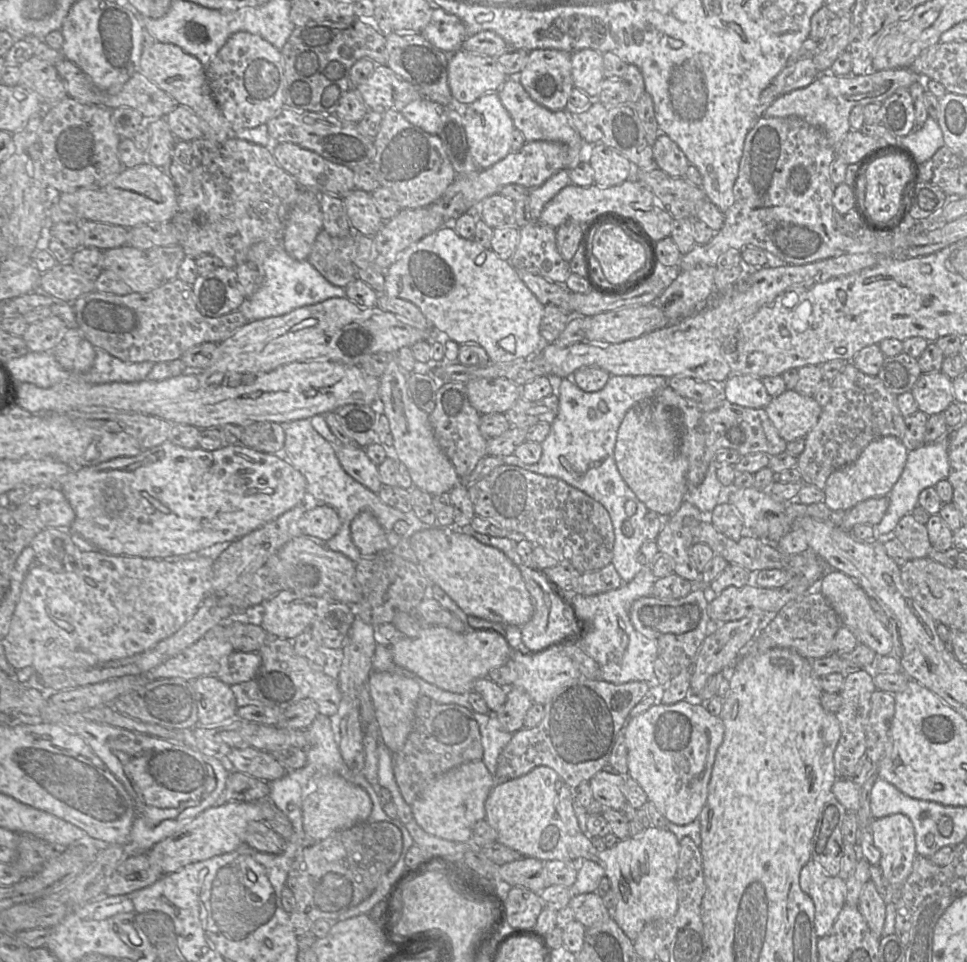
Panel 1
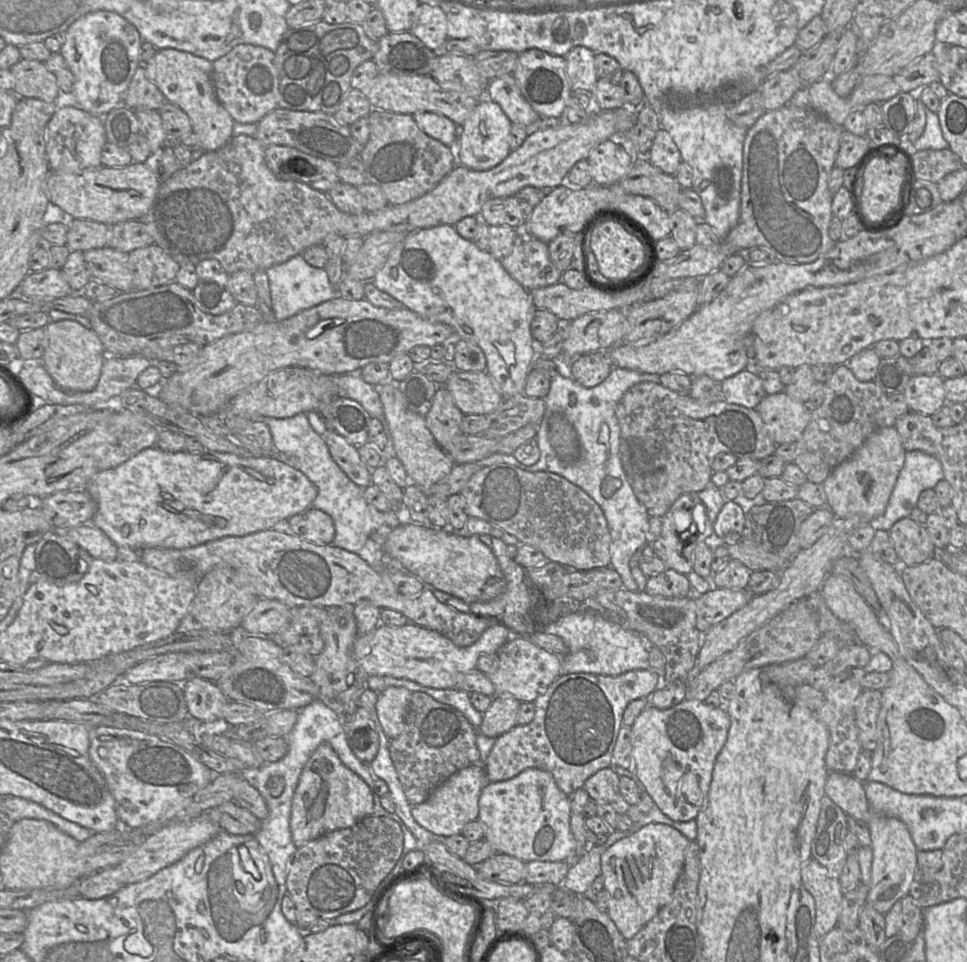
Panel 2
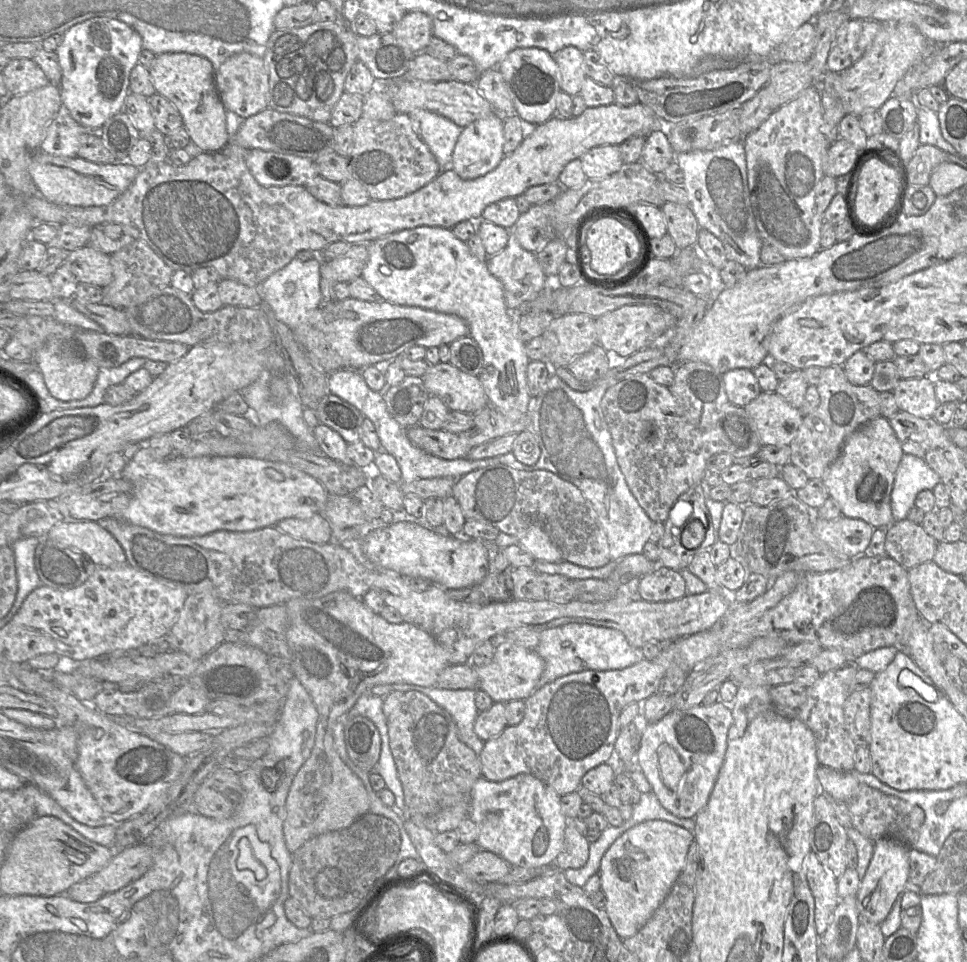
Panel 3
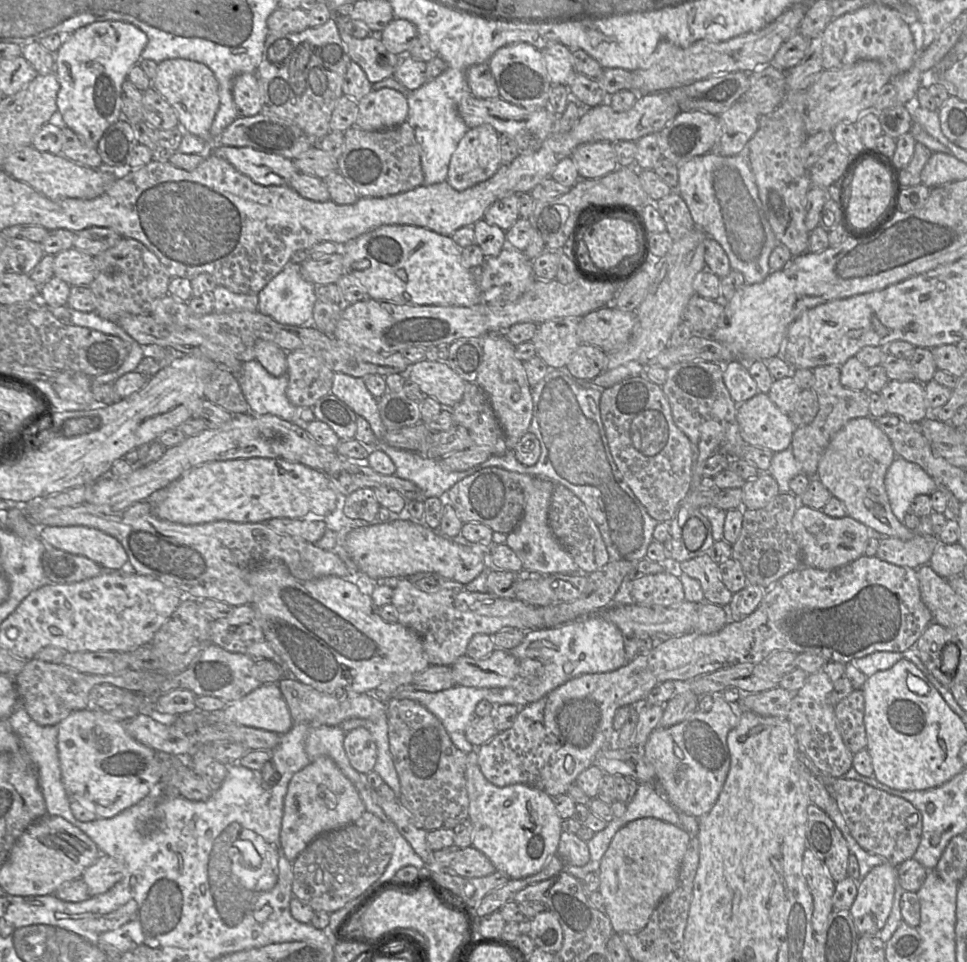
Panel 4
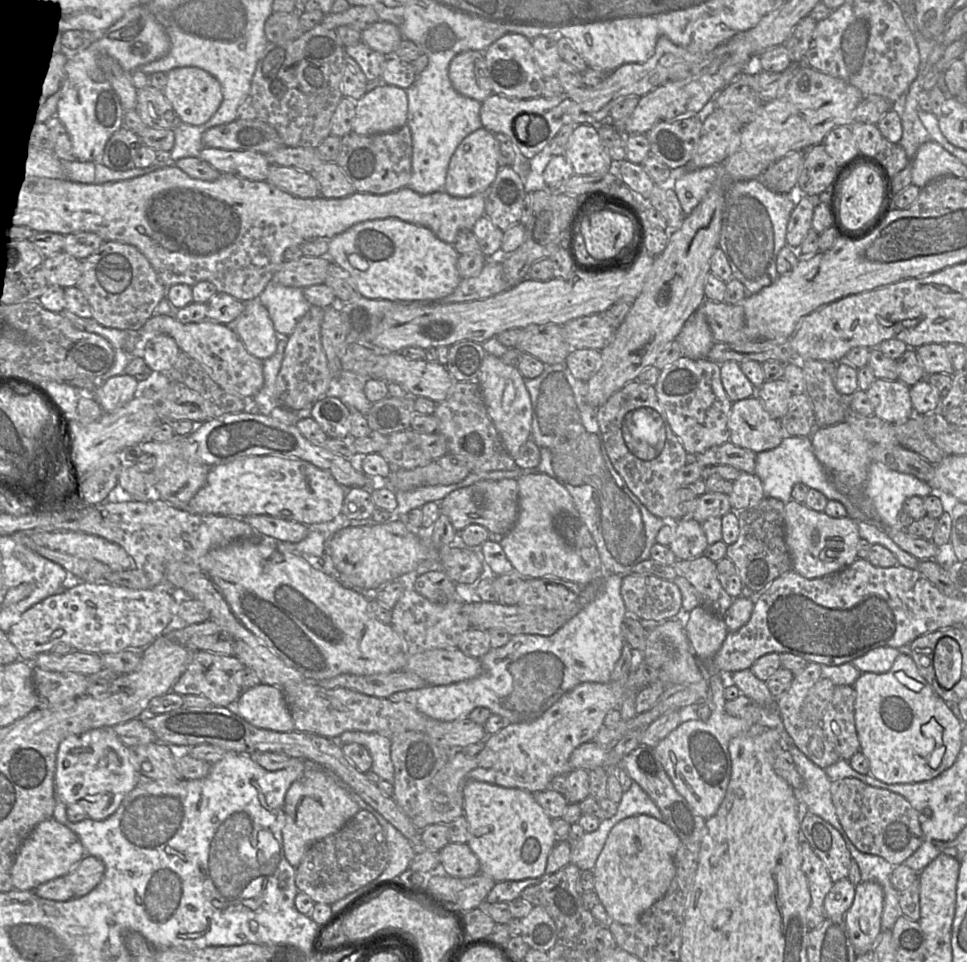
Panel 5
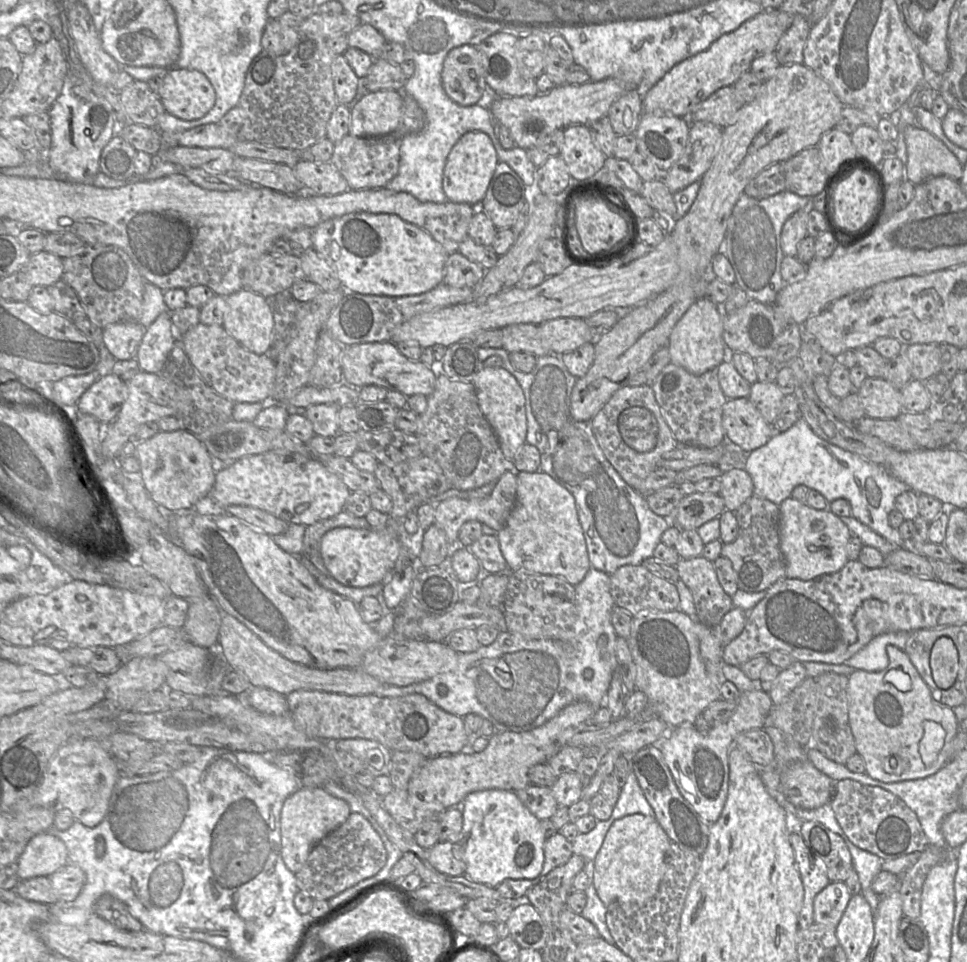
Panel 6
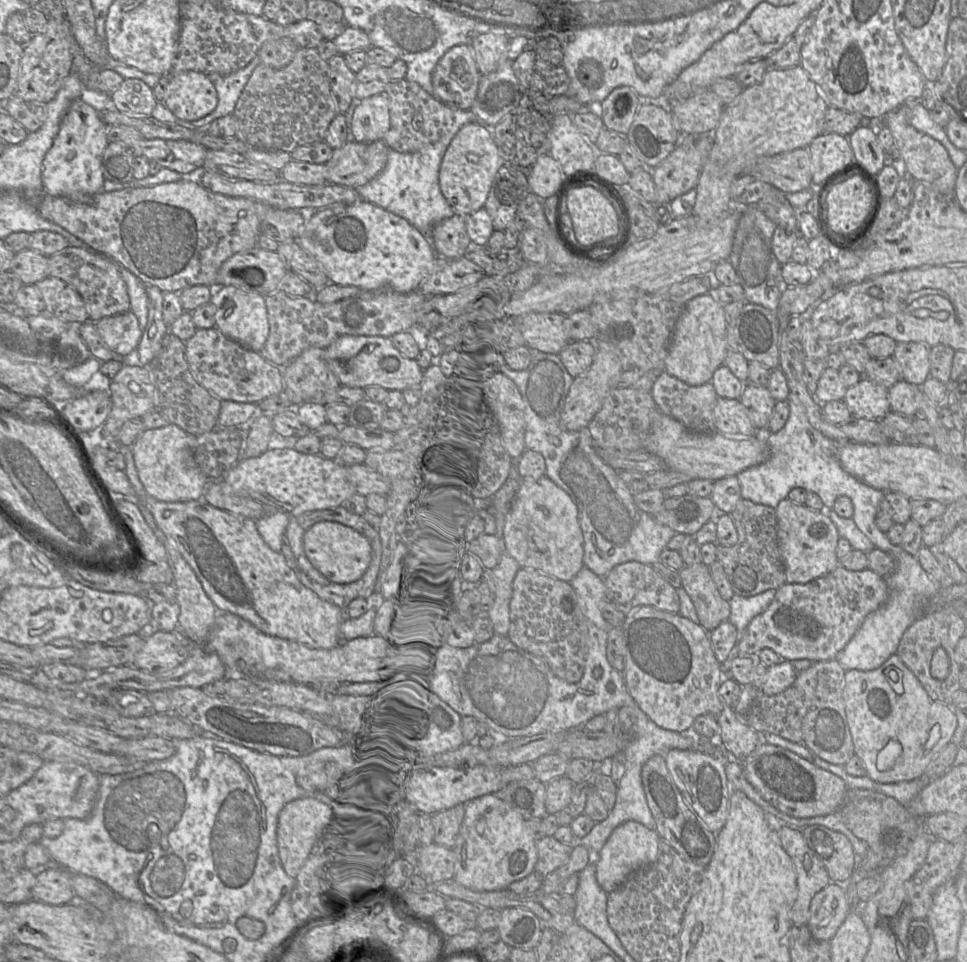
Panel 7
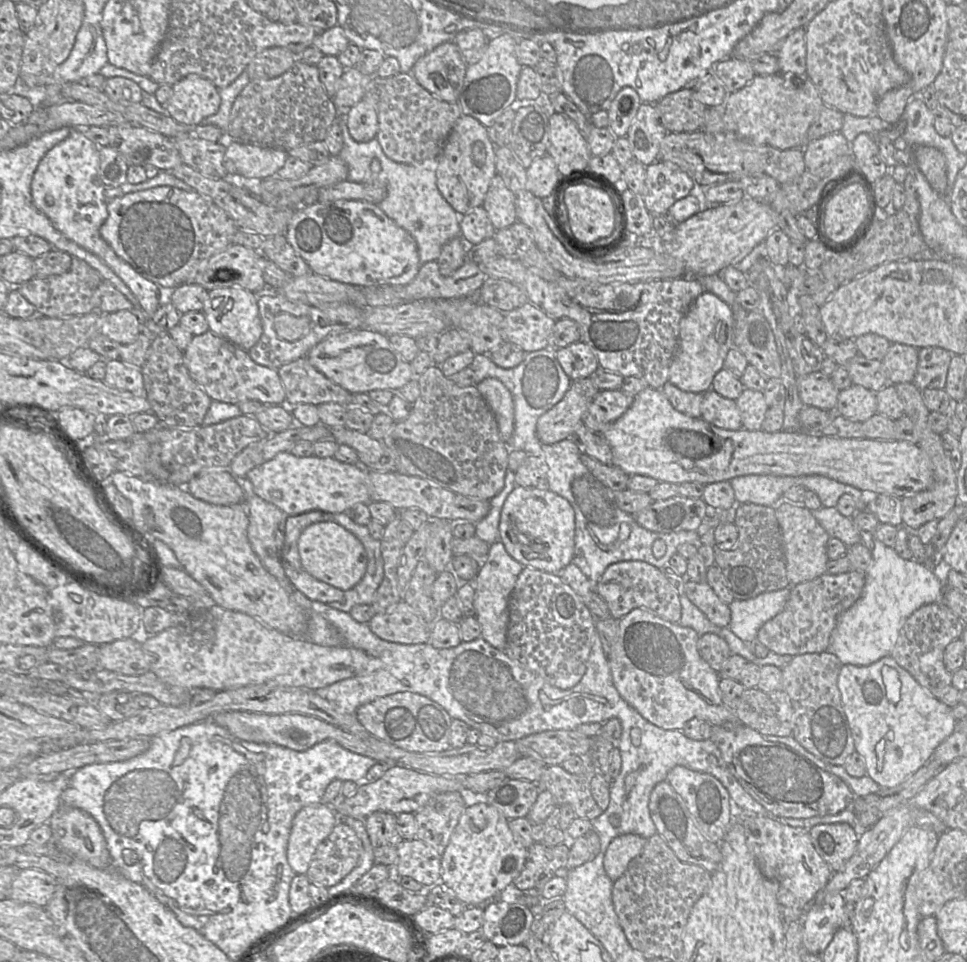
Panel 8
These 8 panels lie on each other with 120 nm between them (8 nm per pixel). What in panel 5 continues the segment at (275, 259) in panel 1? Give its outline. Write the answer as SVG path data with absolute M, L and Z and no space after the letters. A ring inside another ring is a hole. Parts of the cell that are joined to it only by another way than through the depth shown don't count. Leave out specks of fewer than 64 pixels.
M272 282L258 296L267 309L279 336L289 336L311 304L303 295L303 288L288 287Z

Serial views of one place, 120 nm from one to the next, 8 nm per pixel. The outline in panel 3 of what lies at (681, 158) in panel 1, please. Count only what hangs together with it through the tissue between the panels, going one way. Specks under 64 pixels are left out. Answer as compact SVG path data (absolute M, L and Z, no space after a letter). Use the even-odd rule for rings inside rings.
M658 127L646 137L641 161L654 173L662 176L663 171L676 159L666 127Z

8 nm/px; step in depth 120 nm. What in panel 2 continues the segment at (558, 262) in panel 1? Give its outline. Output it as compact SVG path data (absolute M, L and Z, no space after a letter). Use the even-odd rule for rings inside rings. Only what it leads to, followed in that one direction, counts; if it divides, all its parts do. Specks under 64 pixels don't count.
M526 222L515 228L512 251L500 262L508 274L527 291L558 283L564 272L550 259L548 243L534 237Z

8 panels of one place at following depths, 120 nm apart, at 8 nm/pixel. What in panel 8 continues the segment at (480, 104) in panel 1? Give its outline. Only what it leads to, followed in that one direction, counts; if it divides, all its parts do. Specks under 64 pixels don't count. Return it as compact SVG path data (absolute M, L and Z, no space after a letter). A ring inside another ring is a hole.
M461 115L455 122L443 150L438 157L436 184L439 192L451 207L464 215L481 206L489 185L496 175L496 146L488 136L488 131L477 119Z

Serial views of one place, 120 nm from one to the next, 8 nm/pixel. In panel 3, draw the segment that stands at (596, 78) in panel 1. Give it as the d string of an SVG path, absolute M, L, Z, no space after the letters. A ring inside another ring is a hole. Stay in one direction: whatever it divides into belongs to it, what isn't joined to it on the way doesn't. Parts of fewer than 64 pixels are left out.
M568 46L552 57L559 68L561 90L571 96L580 94L586 78L583 52L574 46Z

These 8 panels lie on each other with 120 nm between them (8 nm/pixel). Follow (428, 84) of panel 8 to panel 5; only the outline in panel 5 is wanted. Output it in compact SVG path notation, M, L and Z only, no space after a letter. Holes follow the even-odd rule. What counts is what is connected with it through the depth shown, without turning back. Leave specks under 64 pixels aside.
M483 52L457 54L449 64L448 75L453 88L462 96L482 103L493 94Z

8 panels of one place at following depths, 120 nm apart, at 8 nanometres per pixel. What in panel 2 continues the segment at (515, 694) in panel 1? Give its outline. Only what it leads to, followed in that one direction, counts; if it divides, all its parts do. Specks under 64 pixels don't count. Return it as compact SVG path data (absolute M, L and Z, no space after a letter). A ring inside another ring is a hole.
M496 695L493 697L491 705L483 712L480 725L482 734L497 738L517 725L520 703L511 695Z

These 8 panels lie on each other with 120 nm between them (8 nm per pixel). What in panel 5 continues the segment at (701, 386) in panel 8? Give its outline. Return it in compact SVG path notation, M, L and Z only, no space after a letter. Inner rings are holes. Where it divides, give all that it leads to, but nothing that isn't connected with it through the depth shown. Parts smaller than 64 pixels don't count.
M695 311L676 336L681 355L693 360L707 358L715 341L705 316Z

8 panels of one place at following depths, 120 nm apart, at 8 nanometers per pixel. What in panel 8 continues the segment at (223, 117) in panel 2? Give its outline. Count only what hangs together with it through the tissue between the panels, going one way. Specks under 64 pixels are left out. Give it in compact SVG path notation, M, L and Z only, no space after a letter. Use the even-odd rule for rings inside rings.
M188 75L175 83L172 87L172 96L164 108L166 113L176 122L187 126L197 126L206 117L215 114L220 106L219 89L206 78L198 75Z

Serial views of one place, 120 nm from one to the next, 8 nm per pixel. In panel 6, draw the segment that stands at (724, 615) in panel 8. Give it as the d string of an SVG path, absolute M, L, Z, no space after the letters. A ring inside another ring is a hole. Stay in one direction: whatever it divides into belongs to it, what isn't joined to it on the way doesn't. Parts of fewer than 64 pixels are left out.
M702 555L680 558L675 566L679 578L692 593L696 608L696 620L716 628L724 615L733 608L732 597L721 587L714 563Z

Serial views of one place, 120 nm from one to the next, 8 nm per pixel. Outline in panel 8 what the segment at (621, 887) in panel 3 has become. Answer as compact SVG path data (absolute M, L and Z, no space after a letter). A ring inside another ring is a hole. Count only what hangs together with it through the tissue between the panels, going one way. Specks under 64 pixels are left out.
M624 834L612 840L606 850L603 867L613 882L624 873L629 862L640 854L646 842L647 839L635 834Z

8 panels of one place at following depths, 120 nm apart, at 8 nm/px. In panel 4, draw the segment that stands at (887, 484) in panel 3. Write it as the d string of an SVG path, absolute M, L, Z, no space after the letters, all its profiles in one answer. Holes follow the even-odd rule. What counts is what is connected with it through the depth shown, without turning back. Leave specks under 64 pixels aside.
M873 417L848 421L831 438L821 457L817 478L845 505L847 515L873 528L884 536L909 540L914 533L893 514L885 489L885 476L896 453L889 437L874 422Z

